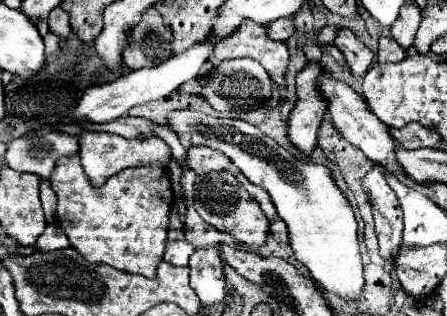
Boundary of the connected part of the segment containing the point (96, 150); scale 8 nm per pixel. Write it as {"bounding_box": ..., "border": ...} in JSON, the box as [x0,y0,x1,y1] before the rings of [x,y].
{"bounding_box":[78,130,172,186],"border":[[[84,130],[78,138],[80,138],[80,164],[92,186],[104,184],[110,176],[114,176],[120,170],[130,168],[130,166],[160,164],[160,166],[168,168],[168,164],[172,160],[172,152],[170,152],[168,144],[158,136],[152,136],[146,140],[126,140],[122,136],[108,134],[108,132],[86,132]]]}

